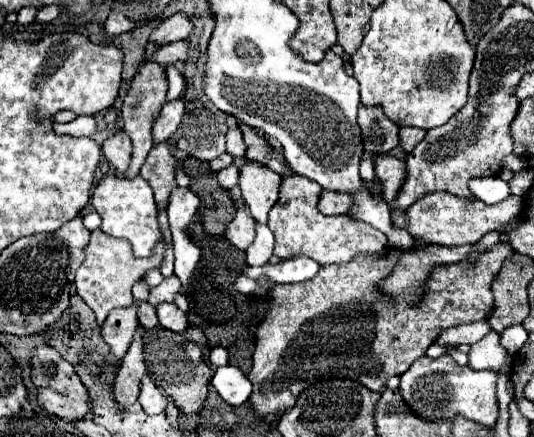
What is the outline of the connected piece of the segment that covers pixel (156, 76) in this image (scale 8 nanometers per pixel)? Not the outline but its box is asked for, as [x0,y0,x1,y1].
[122,62,168,179]

